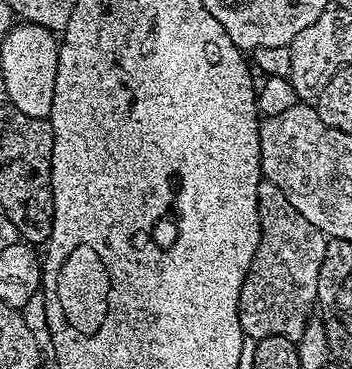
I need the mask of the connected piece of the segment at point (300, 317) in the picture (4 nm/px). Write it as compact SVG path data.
M266 182L260 183L259 186L259 225L263 231L259 239L259 249L239 295L239 325L244 337L251 342L270 336L284 336L298 342L309 323L311 308L313 312L319 298L317 282L321 274L321 262L325 258L328 237L324 236L321 230L317 230L317 226L313 226L309 218L304 218L296 210L293 202L289 202L289 198L285 198L285 194L277 190L277 186Z

